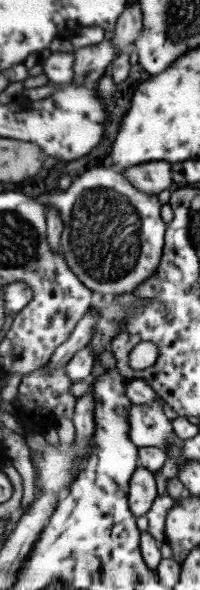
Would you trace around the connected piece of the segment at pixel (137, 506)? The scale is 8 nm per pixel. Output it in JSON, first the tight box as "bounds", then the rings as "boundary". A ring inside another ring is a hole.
{"bounds":[130,466,157,518],"boundary":[[[139,466],[130,482],[130,507],[136,518],[151,510],[157,494],[155,472]]]}

